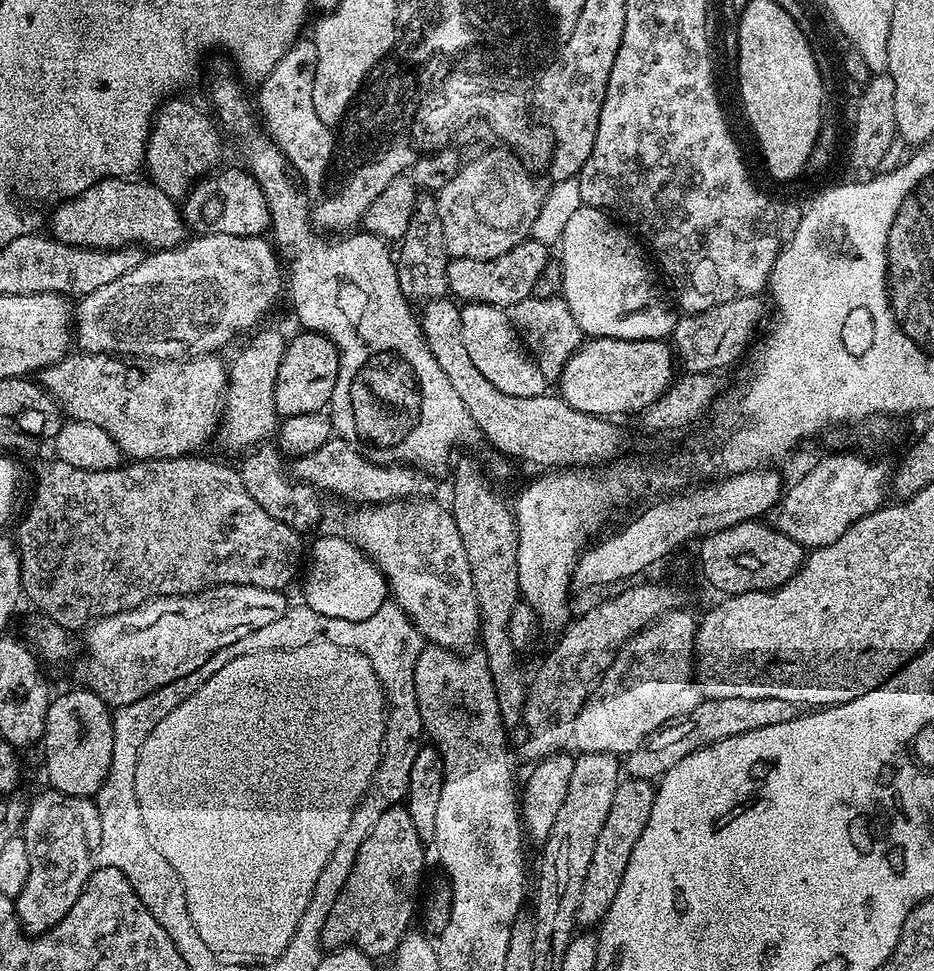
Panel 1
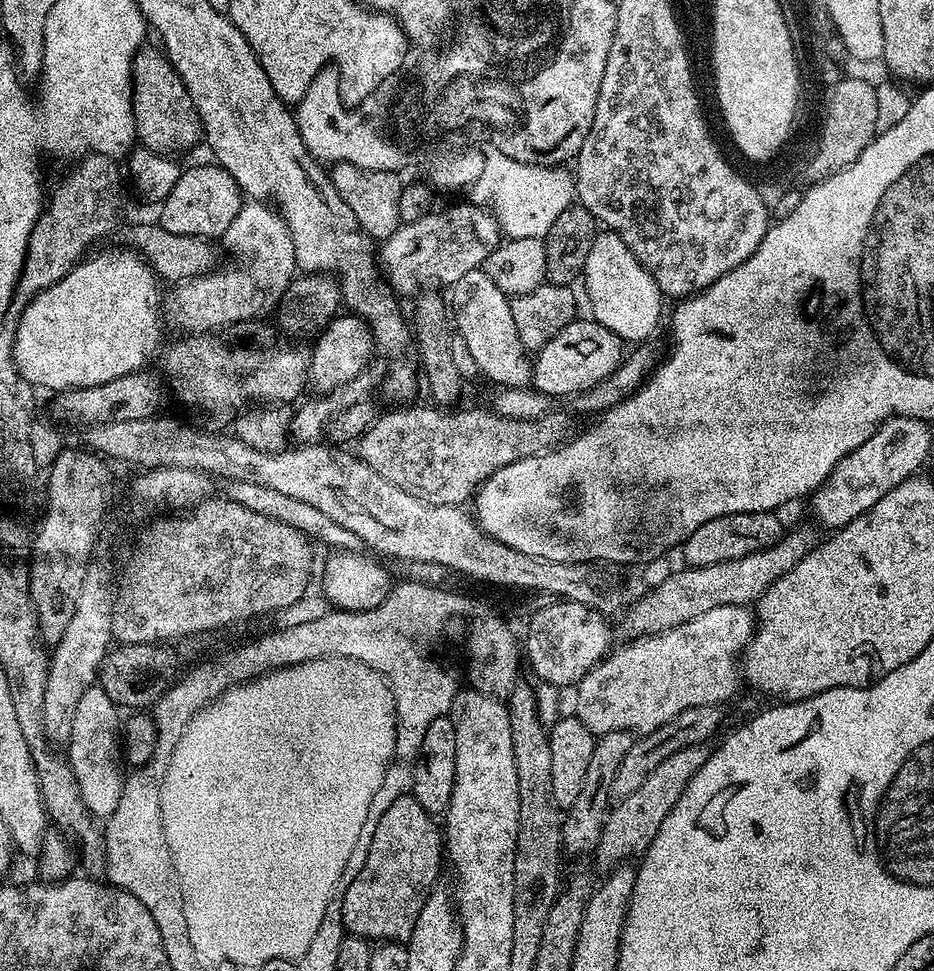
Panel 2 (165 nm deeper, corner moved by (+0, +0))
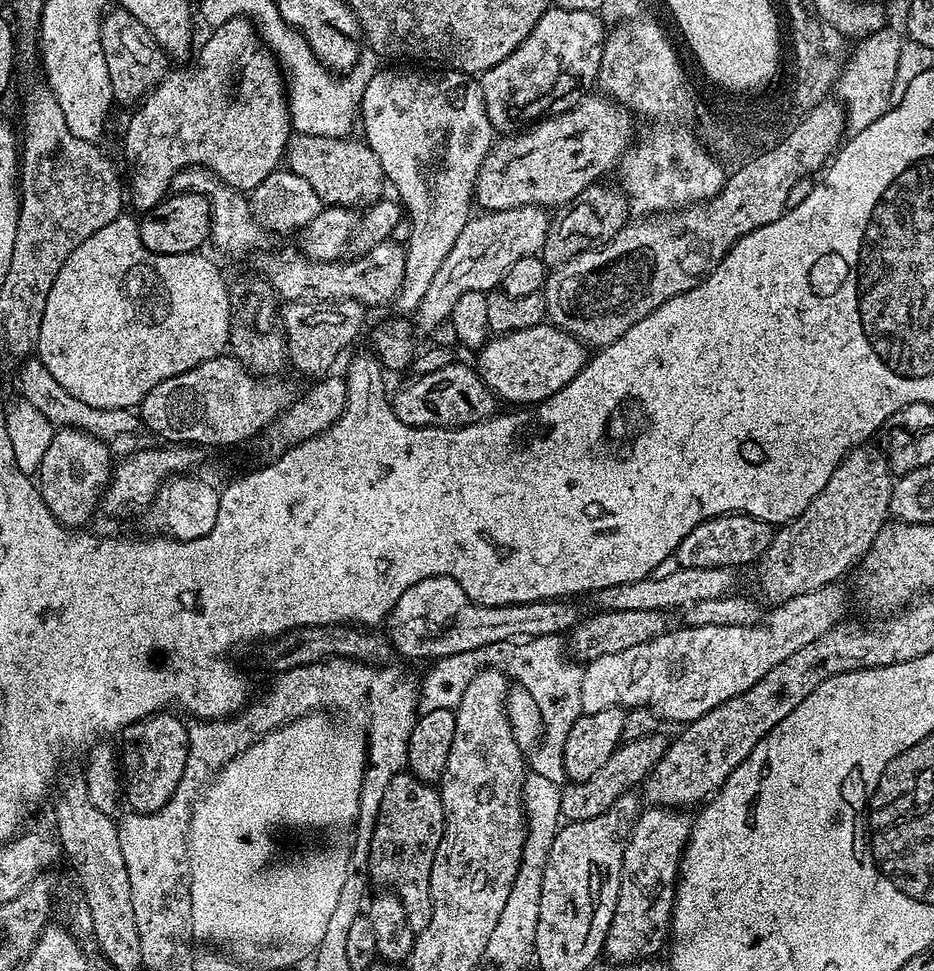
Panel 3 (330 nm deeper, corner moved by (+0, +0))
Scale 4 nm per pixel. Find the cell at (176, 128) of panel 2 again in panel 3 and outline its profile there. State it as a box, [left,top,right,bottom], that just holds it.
[100,7,170,105]

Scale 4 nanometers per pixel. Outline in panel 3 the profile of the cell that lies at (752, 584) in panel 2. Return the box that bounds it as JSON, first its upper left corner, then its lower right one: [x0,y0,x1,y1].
[758,446,894,605]

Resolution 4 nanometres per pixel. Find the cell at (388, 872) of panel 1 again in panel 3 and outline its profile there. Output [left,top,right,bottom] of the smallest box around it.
[368,770,444,933]

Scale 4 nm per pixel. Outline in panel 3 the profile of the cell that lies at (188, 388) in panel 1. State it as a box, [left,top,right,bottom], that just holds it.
[280,300,365,378]

